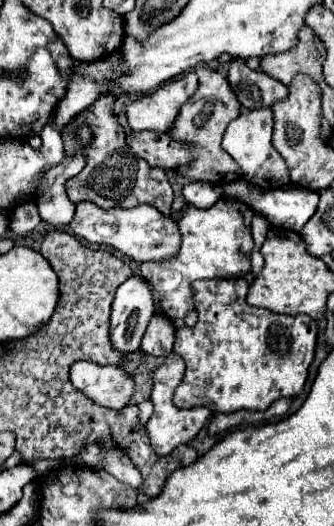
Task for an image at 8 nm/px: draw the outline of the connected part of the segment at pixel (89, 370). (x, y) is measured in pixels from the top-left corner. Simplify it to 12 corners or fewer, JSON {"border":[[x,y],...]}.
{"border":[[81,360],[77,390],[113,410],[129,406],[133,376],[121,366]]}

